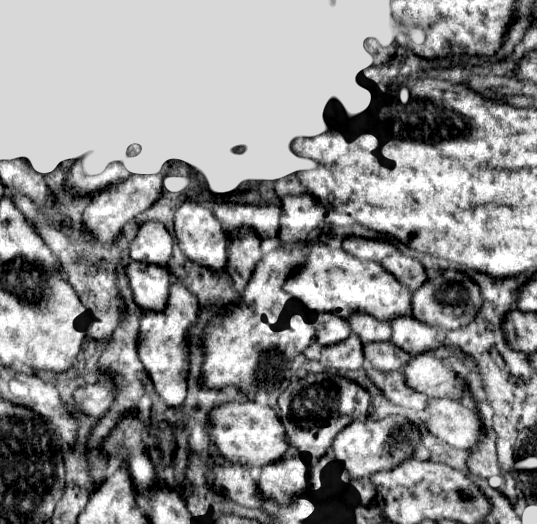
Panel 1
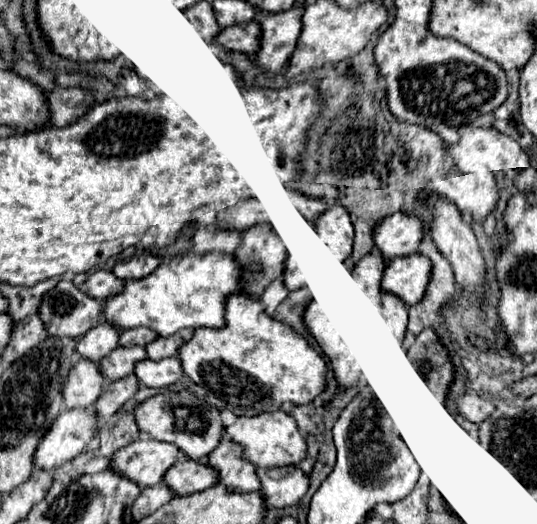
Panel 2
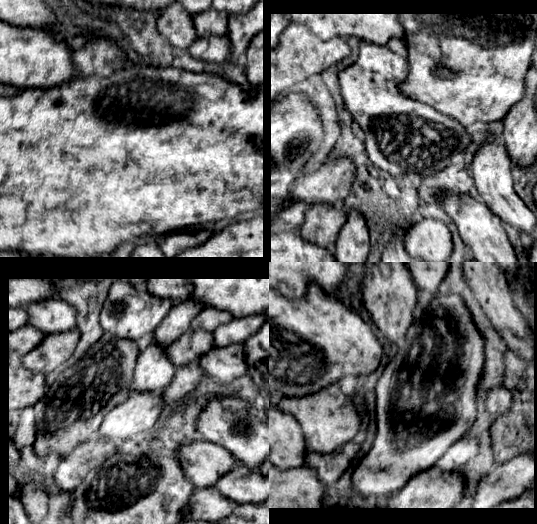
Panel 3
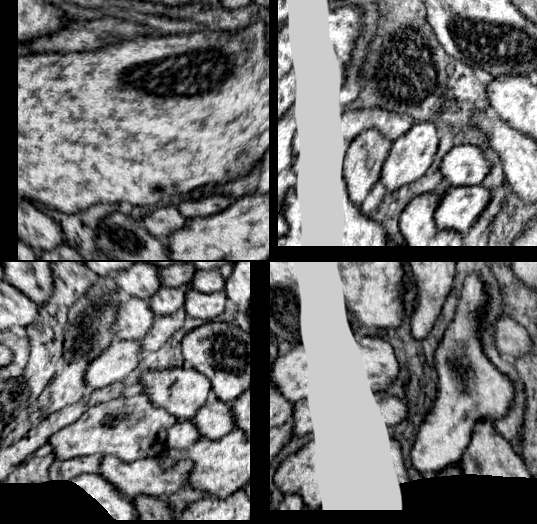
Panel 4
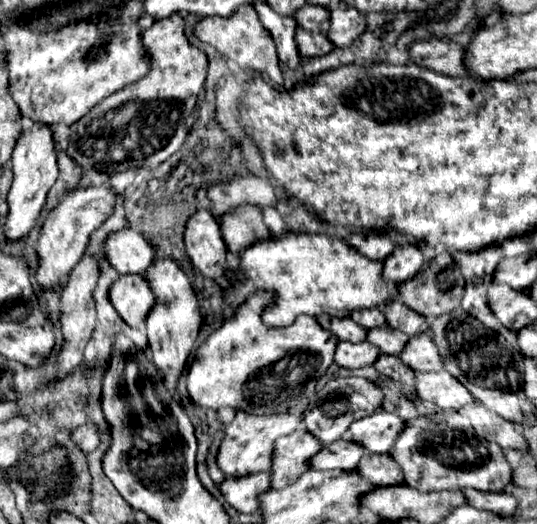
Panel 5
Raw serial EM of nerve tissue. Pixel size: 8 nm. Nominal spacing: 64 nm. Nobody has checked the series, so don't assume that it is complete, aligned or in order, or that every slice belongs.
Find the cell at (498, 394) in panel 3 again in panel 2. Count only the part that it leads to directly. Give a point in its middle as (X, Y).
(471, 407)

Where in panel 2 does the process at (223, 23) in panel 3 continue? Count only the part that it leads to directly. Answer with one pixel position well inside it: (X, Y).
(232, 11)

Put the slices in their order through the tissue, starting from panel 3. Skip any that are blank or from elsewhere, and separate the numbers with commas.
3, 5, 2, 4, 1

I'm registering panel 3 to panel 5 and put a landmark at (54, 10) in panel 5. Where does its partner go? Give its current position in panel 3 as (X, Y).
(476, 26)

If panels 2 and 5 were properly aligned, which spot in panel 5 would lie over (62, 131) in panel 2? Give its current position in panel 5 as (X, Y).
(470, 82)

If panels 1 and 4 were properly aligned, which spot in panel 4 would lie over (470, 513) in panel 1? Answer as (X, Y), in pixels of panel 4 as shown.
(61, 448)

